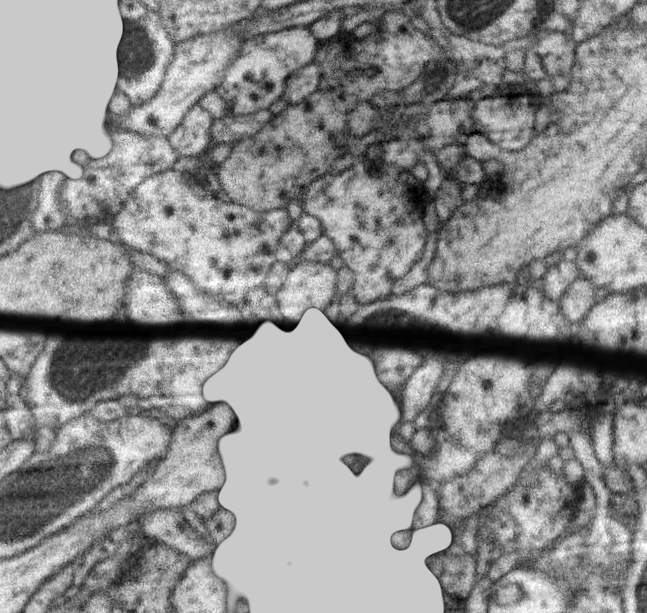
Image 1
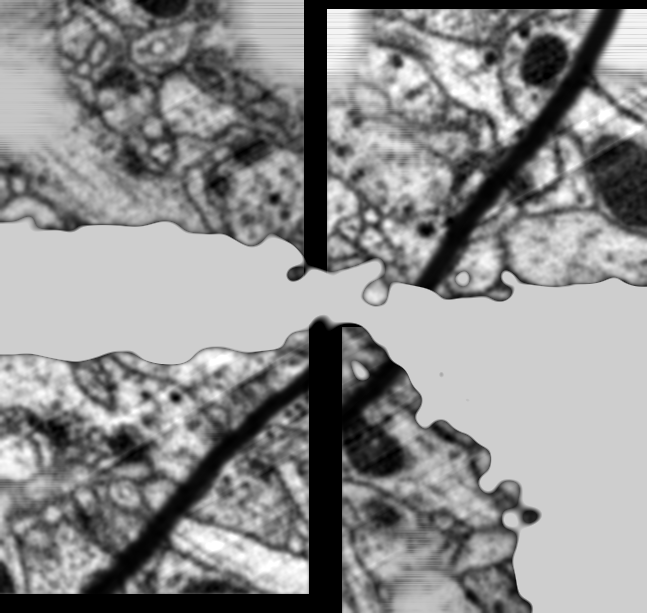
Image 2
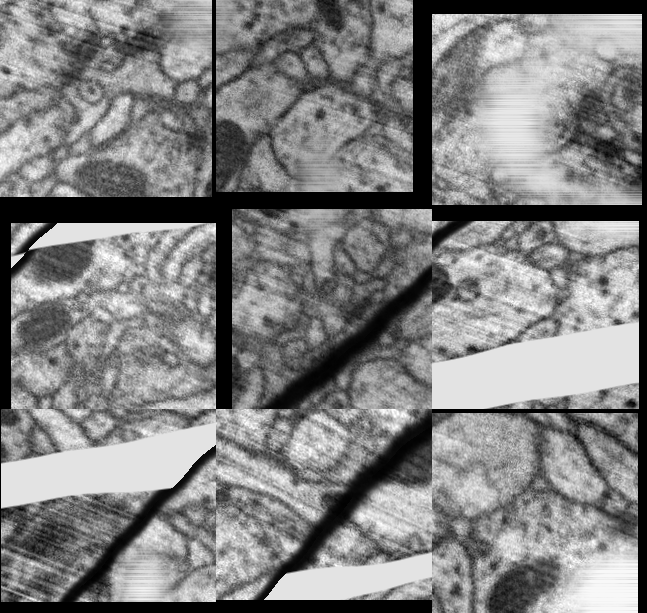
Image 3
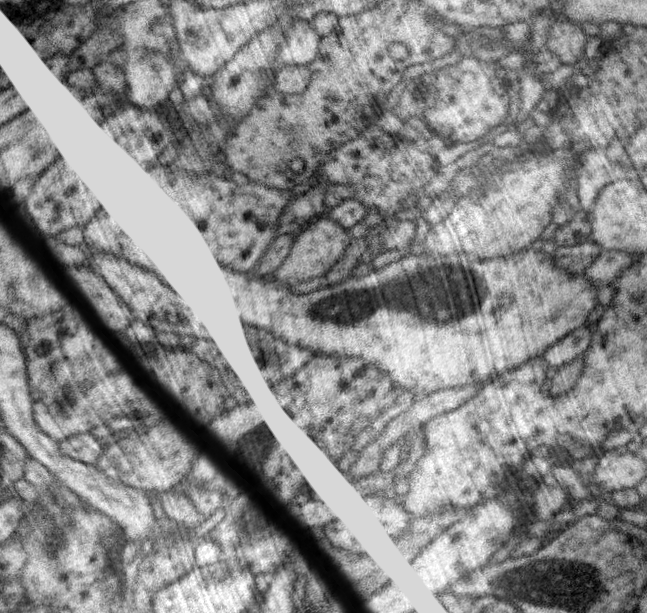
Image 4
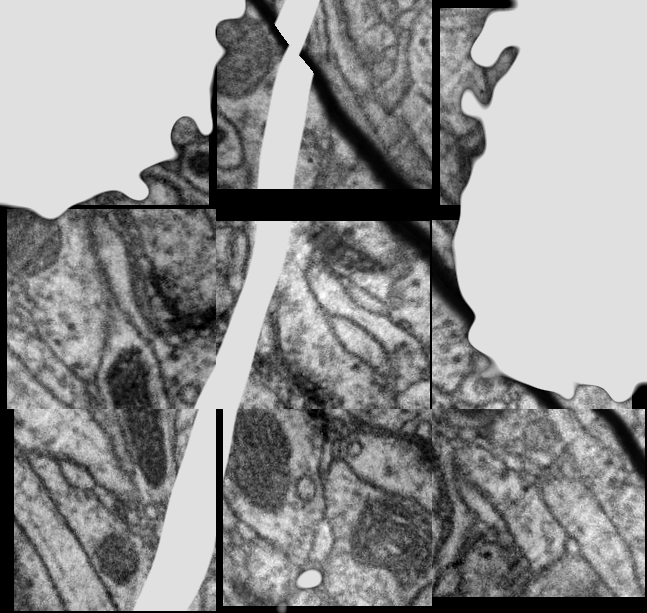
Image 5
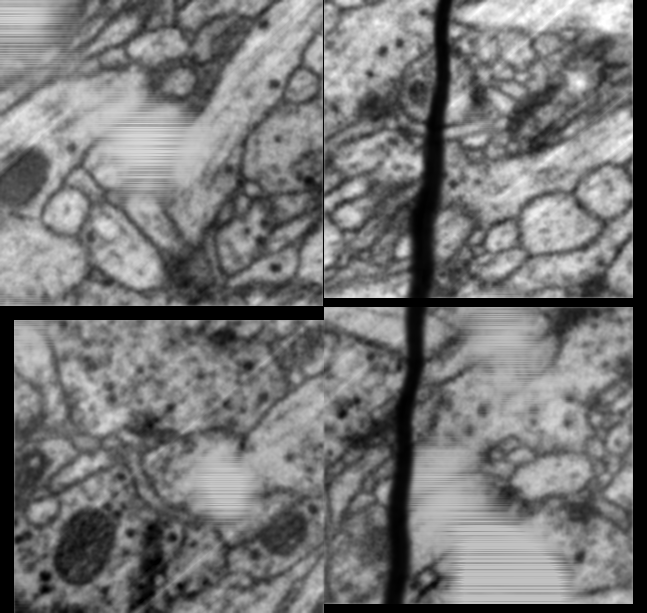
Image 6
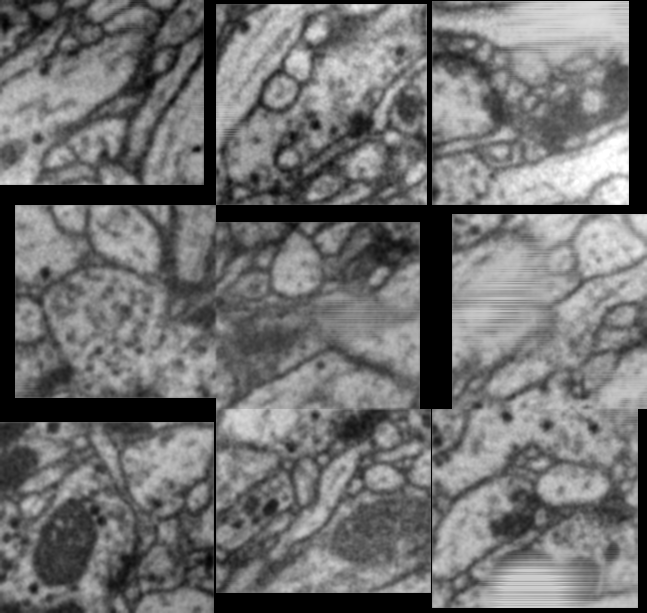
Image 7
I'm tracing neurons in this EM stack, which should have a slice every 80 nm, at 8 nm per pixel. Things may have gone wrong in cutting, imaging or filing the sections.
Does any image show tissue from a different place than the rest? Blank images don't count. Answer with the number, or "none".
5

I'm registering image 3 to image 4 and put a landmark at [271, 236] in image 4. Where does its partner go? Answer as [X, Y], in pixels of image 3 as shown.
[269, 417]

